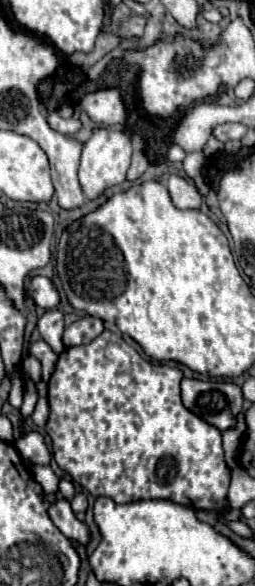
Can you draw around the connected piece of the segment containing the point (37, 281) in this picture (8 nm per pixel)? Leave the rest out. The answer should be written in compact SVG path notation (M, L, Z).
M35 275L29 283L29 291L31 291L33 301L43 309L53 309L59 303L59 293L55 291L53 283L47 277Z

